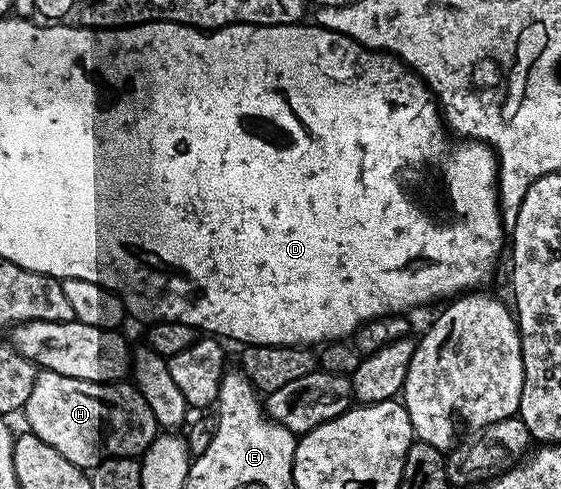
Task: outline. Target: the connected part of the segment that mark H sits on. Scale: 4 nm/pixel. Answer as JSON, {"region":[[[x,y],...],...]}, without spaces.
{"region":[[[38,371],[35,378],[35,386],[31,386],[31,394],[28,395],[23,409],[23,417],[27,423],[28,431],[34,432],[47,446],[55,446],[67,462],[75,462],[75,466],[92,470],[101,463],[114,456],[132,456],[144,453],[158,435],[159,425],[155,414],[151,414],[151,406],[138,394],[132,386],[126,388],[120,383],[100,384],[99,382],[83,382],[79,378],[67,378],[63,374]]]}

